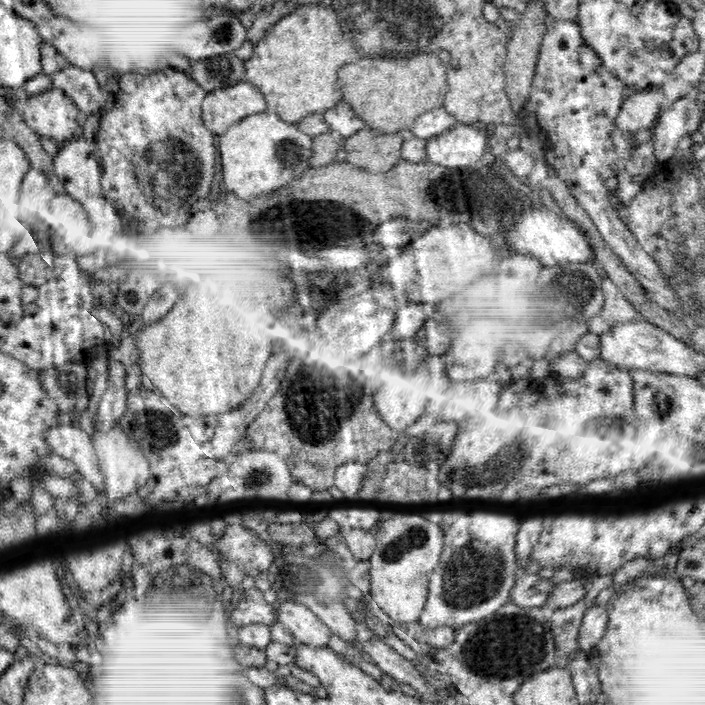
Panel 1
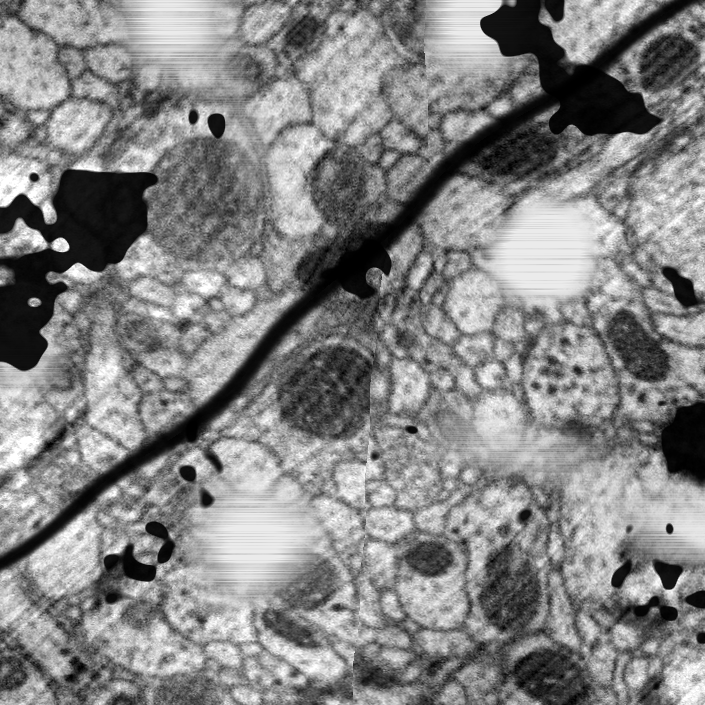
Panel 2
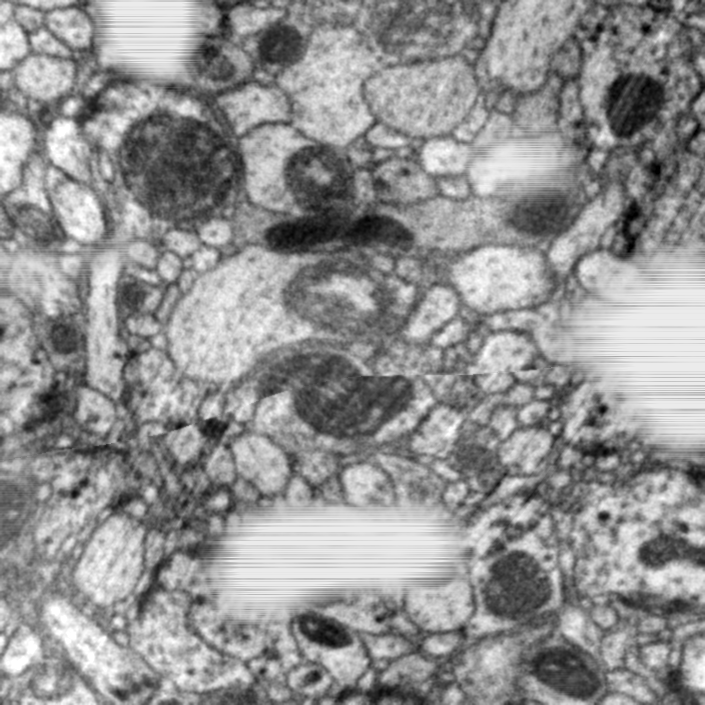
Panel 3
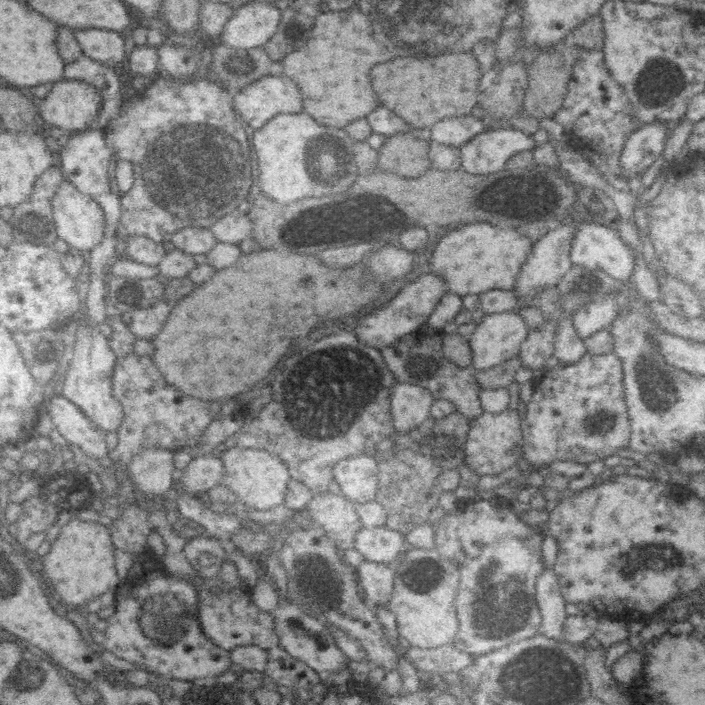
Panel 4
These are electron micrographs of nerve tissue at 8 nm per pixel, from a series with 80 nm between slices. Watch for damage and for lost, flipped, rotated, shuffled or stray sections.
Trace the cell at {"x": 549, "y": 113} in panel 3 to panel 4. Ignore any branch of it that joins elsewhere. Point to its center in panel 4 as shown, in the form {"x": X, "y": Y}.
{"x": 549, "y": 75}

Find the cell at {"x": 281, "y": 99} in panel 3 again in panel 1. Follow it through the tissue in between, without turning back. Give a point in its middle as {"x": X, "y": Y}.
{"x": 223, "y": 109}

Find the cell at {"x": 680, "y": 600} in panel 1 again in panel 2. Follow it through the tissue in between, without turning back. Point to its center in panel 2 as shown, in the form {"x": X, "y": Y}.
{"x": 697, "y": 687}

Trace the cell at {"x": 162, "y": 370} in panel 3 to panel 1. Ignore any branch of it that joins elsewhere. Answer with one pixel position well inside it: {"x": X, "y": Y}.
{"x": 183, "y": 464}

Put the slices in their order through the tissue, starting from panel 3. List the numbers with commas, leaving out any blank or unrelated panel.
3, 2, 4, 1

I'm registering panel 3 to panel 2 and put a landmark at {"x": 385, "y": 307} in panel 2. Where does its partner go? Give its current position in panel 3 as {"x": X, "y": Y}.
{"x": 390, "y": 358}

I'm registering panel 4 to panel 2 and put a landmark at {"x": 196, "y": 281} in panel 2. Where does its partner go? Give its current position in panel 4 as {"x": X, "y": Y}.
{"x": 187, "y": 241}

